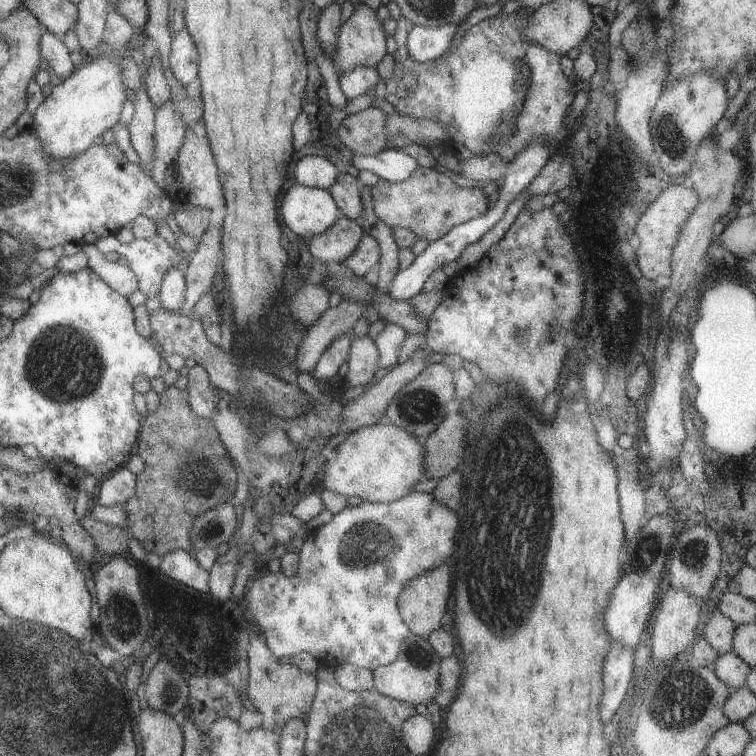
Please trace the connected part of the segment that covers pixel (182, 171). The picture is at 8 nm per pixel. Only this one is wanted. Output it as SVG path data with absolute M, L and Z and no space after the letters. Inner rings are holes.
M187 130L175 162L179 186L187 204L207 208L209 212L223 206L223 194L217 182L217 170L207 136L195 136L193 130Z

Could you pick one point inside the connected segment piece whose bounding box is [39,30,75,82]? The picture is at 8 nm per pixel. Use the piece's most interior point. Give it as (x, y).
(52, 50)

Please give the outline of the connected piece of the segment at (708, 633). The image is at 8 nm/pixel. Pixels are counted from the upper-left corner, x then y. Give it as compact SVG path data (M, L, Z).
M717 608L709 614L707 622L701 628L701 636L705 638L705 642L717 652L717 654L725 654L731 652L731 638L735 632L735 622L731 622L729 618L725 618Z

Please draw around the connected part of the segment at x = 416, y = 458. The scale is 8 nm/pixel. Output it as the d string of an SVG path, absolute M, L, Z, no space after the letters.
M373 424L351 432L339 446L337 458L327 460L319 482L325 490L341 494L345 498L359 496L363 502L391 502L407 496L409 490L423 480L423 450L421 444L405 430L393 424Z

